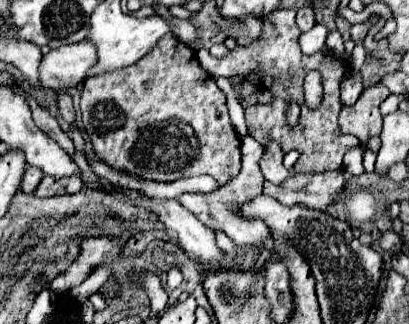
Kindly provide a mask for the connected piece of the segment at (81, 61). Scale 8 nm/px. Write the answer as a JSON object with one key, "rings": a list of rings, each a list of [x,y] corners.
{"rings":[[[90,41],[52,49],[44,55],[40,65],[40,79],[44,87],[68,89],[82,83],[86,71],[98,61],[98,49]]]}

